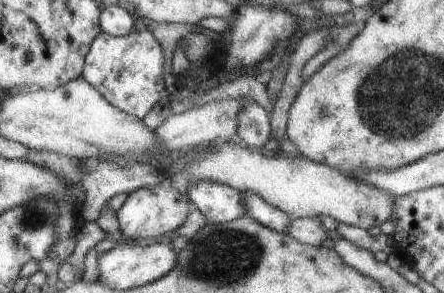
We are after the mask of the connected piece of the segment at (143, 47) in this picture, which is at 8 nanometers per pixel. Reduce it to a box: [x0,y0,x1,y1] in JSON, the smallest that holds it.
[81,18,167,119]

